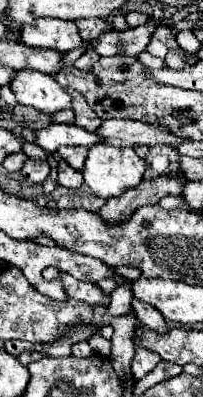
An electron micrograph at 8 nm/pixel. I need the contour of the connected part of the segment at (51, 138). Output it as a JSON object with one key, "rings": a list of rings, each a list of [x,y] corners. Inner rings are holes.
{"rings":[[[55,123],[37,133],[37,143],[51,153],[57,151],[57,147],[61,147],[61,145],[91,147],[99,141],[101,141],[101,137],[97,137],[95,133],[89,133],[87,129],[81,129],[77,125],[65,125],[65,123]]]}

